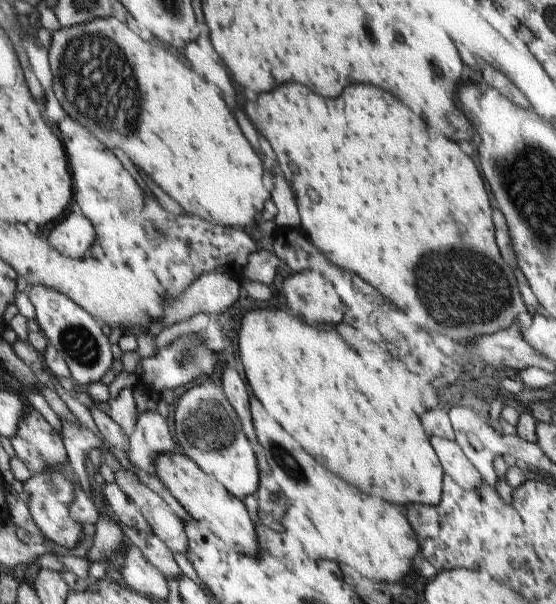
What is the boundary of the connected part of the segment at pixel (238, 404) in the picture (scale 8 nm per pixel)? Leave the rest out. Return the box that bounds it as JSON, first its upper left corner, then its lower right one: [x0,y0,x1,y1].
[220,363,257,442]

